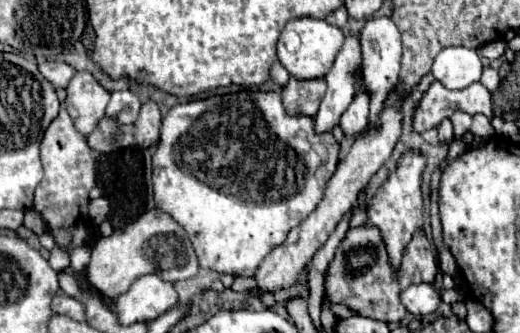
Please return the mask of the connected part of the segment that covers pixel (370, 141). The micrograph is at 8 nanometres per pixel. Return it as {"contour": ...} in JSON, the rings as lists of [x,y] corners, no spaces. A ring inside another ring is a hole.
{"contour":[[[401,91],[391,95],[387,101],[385,101],[385,107],[377,119],[377,125],[375,129],[371,131],[363,131],[351,151],[347,153],[347,157],[337,165],[337,171],[333,173],[333,177],[327,181],[327,187],[325,187],[325,193],[323,193],[323,199],[321,203],[315,207],[315,211],[303,221],[299,223],[295,229],[289,231],[287,239],[275,247],[265,259],[263,263],[259,265],[257,273],[255,273],[255,279],[259,283],[261,289],[265,291],[275,291],[275,289],[287,289],[291,287],[301,269],[313,259],[313,255],[317,253],[317,249],[321,249],[327,241],[327,237],[335,231],[337,223],[343,219],[343,215],[351,209],[351,205],[355,203],[357,199],[357,193],[367,185],[367,181],[371,179],[371,175],[389,159],[395,143],[399,141],[401,137],[401,113],[399,113],[399,101],[401,101]]]}

